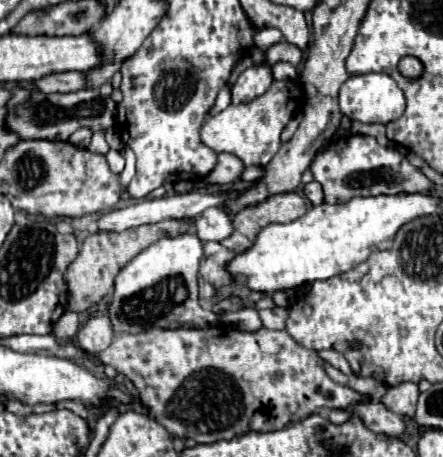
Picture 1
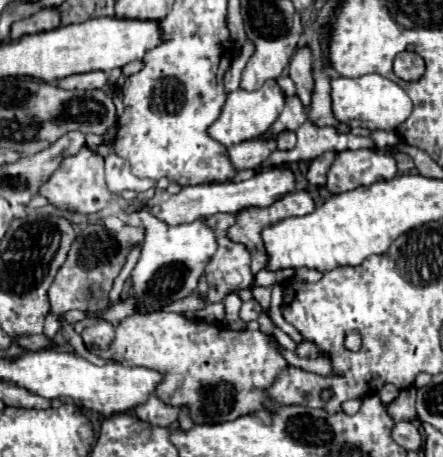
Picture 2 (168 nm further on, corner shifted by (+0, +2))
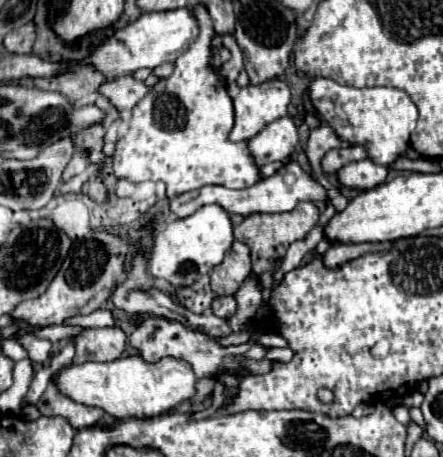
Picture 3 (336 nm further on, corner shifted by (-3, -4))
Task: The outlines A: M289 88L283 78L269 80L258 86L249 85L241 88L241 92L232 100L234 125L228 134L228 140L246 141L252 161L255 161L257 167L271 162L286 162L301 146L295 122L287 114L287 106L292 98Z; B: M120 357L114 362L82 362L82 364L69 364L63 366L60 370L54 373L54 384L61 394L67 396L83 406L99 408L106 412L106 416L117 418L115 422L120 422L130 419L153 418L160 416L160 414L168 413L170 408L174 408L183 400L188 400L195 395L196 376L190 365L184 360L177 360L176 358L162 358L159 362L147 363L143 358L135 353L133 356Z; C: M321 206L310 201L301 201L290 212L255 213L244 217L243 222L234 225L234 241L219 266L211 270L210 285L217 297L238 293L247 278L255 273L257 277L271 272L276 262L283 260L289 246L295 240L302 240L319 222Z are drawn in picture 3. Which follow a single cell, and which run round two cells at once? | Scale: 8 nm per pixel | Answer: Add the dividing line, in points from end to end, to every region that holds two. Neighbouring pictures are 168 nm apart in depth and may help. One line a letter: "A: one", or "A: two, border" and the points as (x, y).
A: two, border (287, 115), (282, 115), (270, 121), (246, 141)
B: one
C: two, border (234, 240), (241, 241), (249, 250), (252, 272)

